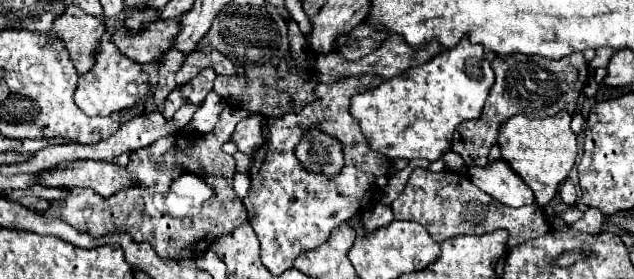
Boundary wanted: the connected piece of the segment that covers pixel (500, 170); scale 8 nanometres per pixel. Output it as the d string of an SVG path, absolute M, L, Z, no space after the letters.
M503 159L487 163L485 167L471 167L469 175L481 191L503 205L521 207L527 203L535 203L533 191L507 167L507 163L503 163Z

